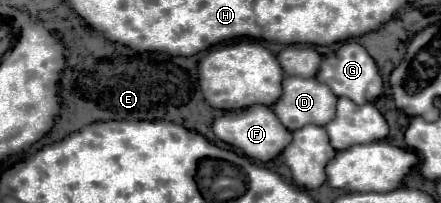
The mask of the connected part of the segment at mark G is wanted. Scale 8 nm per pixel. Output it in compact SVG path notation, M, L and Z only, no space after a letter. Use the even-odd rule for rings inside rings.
M352 42L352 44L344 44L340 46L336 52L328 54L322 58L320 62L320 68L318 68L318 74L316 74L316 80L326 84L336 96L346 96L350 98L352 102L356 104L366 104L366 102L372 102L376 100L380 94L382 94L382 78L378 74L378 68L376 68L376 62L368 56L368 52Z

